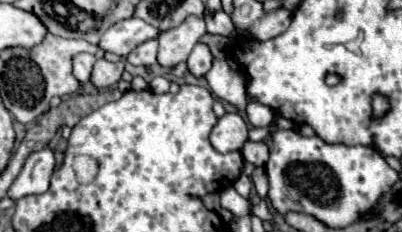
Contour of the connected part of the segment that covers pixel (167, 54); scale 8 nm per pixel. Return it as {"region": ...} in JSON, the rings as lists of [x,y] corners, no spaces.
{"region":[[[188,16],[182,24],[176,28],[164,30],[158,34],[158,62],[166,68],[176,66],[178,62],[184,62],[188,54],[192,52],[192,46],[204,36],[206,26],[204,20],[198,16]]]}

